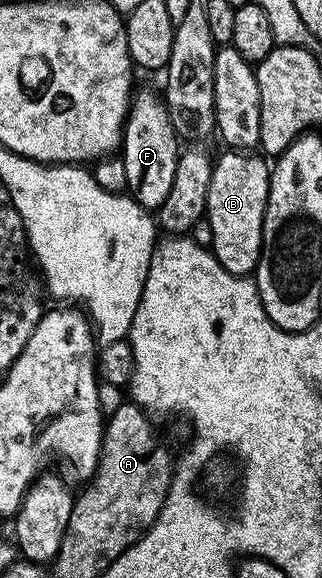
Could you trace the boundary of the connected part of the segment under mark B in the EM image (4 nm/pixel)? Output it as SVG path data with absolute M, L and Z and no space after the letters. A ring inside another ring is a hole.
M227 150L211 165L206 220L213 230L211 251L234 276L251 276L263 248L263 219L269 198L271 168L262 155L247 150Z

